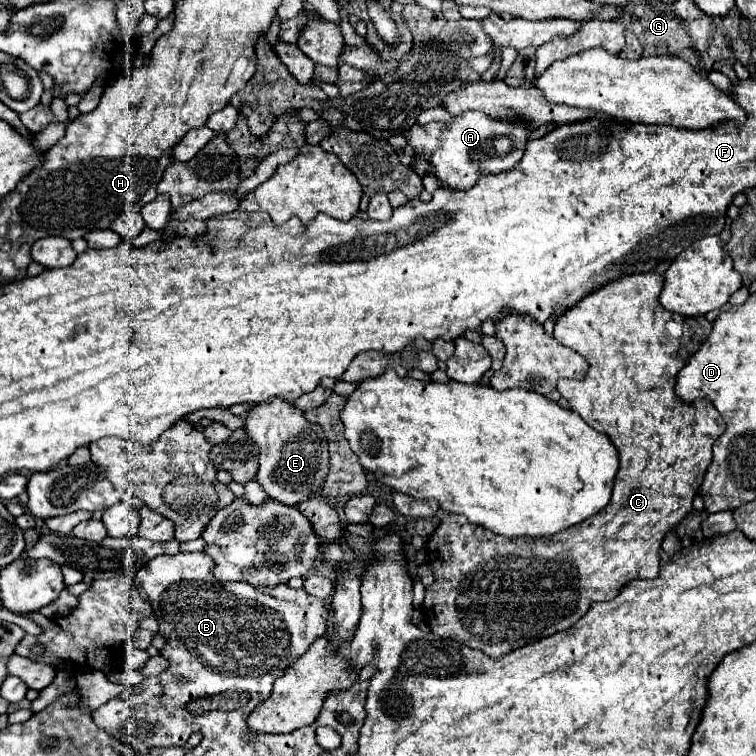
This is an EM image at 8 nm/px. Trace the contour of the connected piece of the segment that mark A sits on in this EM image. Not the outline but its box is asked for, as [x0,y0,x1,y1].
[406,112,532,190]

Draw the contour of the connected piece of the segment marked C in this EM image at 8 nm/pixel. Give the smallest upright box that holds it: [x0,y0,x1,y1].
[422,272,724,660]

